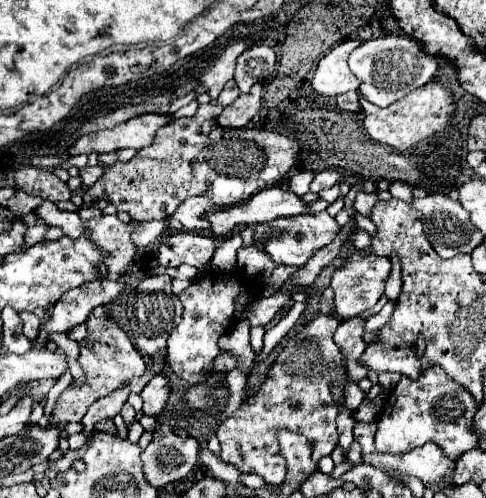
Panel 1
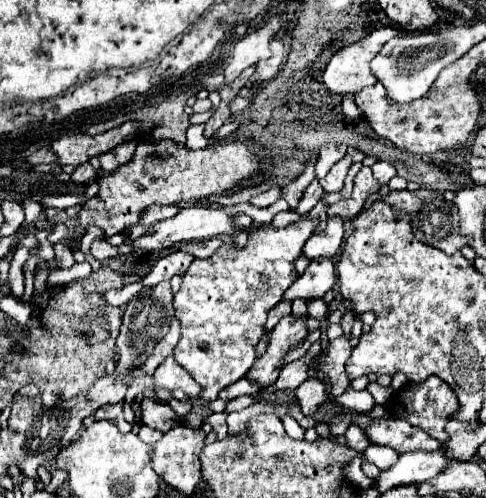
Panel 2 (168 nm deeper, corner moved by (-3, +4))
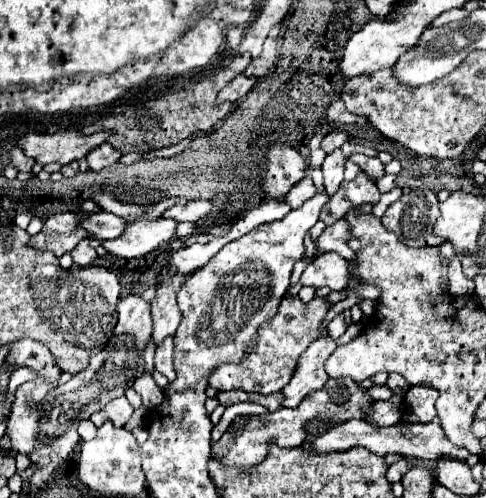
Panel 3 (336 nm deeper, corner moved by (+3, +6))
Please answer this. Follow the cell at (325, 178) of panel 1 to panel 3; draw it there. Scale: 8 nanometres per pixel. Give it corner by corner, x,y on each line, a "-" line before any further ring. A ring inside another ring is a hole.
335,150
325,156
321,170
323,170
323,180
325,180
325,190
329,196
333,196
343,182
343,166
345,166
345,156
341,154
341,150

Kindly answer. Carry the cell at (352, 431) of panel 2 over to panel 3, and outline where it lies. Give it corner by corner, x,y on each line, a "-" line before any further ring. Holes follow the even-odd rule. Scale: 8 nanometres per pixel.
435,418
431,424
413,424
413,426
389,426
389,428
377,428
371,426
365,420
347,420
345,424
337,424
333,428
329,428
325,434
317,434
317,440
313,444
303,444
307,448
313,448
315,452
343,452
355,446
363,446
379,456
385,454
403,454
403,456
411,456
411,458
419,458
419,460
439,460
443,456
453,458
453,460
467,460
469,452
465,452
465,448
455,448
453,442
445,436
445,432
441,432
441,422

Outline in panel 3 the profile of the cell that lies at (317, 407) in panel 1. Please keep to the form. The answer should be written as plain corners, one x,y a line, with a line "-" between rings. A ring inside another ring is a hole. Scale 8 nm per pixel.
337,316
337,318
335,318
335,320
331,320
331,322
329,322
329,326
327,326
328,335
334,340
337,340
337,338
345,332
345,328
347,328
347,324
343,322
343,316

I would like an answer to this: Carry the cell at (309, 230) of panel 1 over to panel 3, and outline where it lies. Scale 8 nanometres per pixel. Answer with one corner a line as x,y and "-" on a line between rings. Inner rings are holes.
341,218
333,226
327,226
323,234
317,238
317,250
319,252
337,252
345,260
353,260
353,250
347,246
347,236
349,236
349,226

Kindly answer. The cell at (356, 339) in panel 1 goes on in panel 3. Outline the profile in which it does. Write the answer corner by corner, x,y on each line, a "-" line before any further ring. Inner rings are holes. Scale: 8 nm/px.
321,336
321,340
315,340
297,362
297,368
293,372
291,382
281,390
285,400
283,406
297,408
297,404
309,396
311,392
325,386
325,380
329,380
325,372
325,360
333,354
337,348
337,342
331,336

